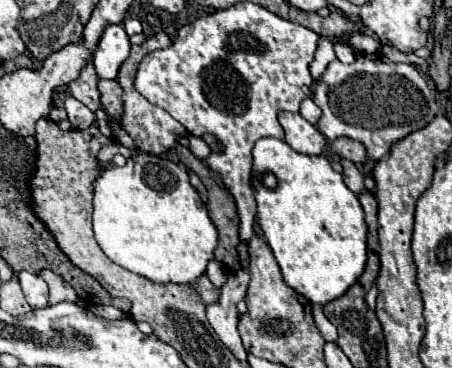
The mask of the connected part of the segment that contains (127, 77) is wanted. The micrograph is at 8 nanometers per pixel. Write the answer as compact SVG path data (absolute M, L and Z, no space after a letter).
M157 33L157 35L149 37L143 45L133 45L133 47L131 47L131 61L125 61L123 67L121 67L119 73L117 73L117 83L119 83L121 89L123 89L123 95L121 95L121 99L123 99L123 115L121 115L121 119L119 119L119 125L131 135L131 139L135 141L135 145L137 145L139 151L155 153L155 155L159 155L159 153L171 149L171 147L177 143L177 137L183 135L183 133L187 133L187 131L185 131L185 127L183 127L179 121L175 121L165 109L161 109L161 107L149 103L141 93L137 93L135 87L133 87L133 79L135 79L135 73L137 73L137 67L139 67L141 59L143 59L151 49L161 49L161 47L167 47L167 45L171 45L171 41L169 41L169 37L167 37L165 33Z

